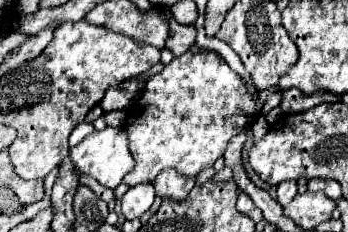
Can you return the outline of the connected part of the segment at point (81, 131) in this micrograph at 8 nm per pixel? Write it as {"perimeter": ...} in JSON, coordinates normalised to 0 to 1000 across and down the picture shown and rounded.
{"perimeter":[[[239,522],[239,530],[227,530],[216,556],[210,556],[210,573],[204,573],[204,591],[198,591],[198,625],[204,634],[216,634],[216,625],[227,625],[250,582],[261,582],[261,556],[270,556],[267,530],[250,530],[250,522]]]}

